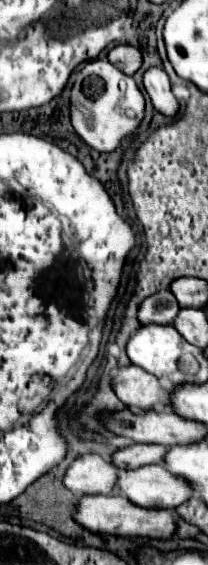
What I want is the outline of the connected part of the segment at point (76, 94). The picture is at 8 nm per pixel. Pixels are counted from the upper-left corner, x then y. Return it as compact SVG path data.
M94 59L78 73L72 87L72 125L76 133L96 151L112 153L124 137L130 137L144 119L144 95L134 79L120 73L110 61Z

